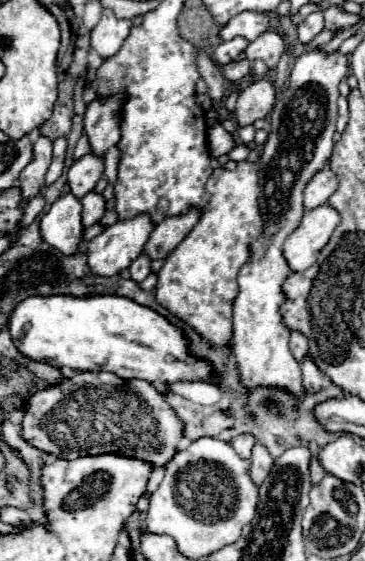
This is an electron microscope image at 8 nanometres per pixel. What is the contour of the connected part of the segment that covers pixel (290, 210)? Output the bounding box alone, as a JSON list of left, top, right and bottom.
[232,49,348,401]

